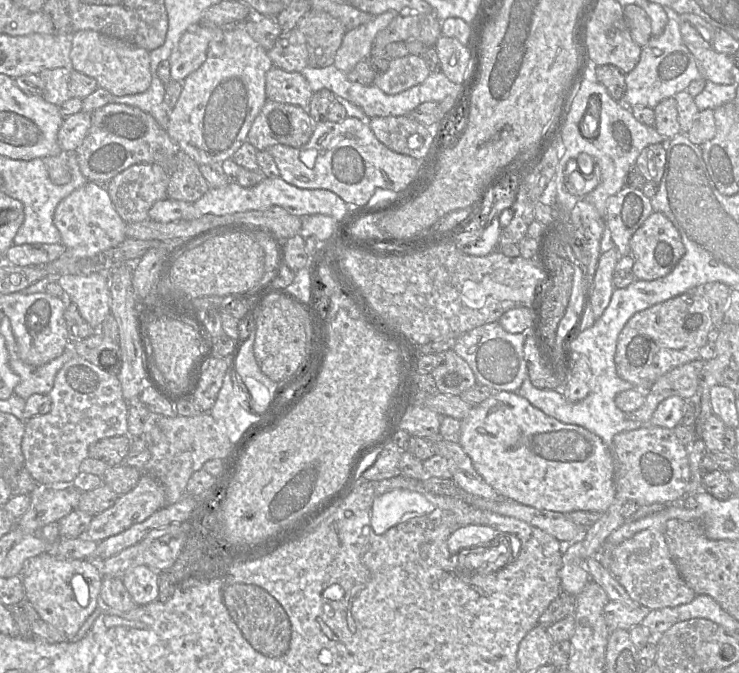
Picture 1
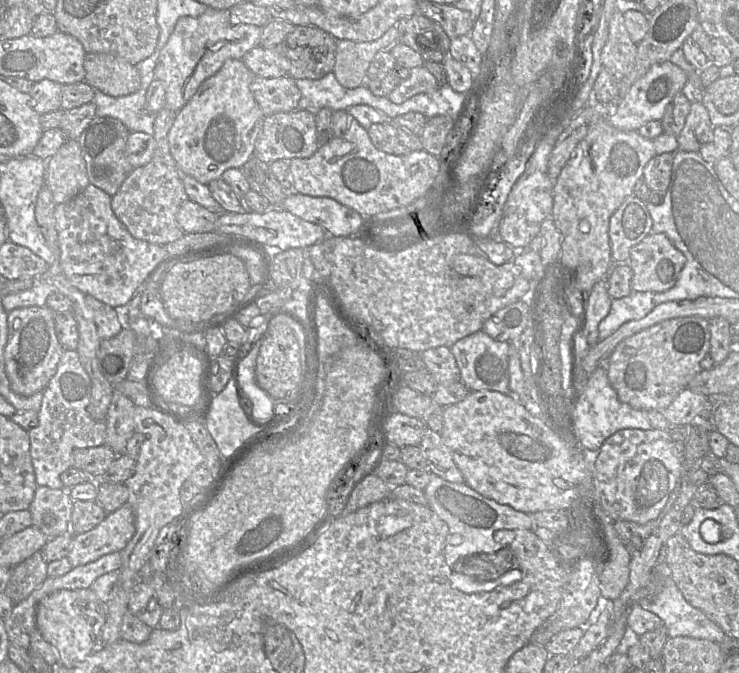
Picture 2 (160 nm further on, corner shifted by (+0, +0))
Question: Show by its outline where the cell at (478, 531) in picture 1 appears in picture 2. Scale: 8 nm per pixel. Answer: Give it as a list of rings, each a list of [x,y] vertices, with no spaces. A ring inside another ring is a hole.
[[[431,473],[430,482],[424,489],[424,493],[428,506],[449,527],[444,556],[447,564],[452,568],[460,568],[460,563],[470,559],[470,555],[476,552],[487,553],[488,556],[485,558],[495,557],[498,550],[502,548],[502,545],[494,539],[494,533],[498,530],[534,529],[531,514],[486,498],[465,483],[451,483]]]

